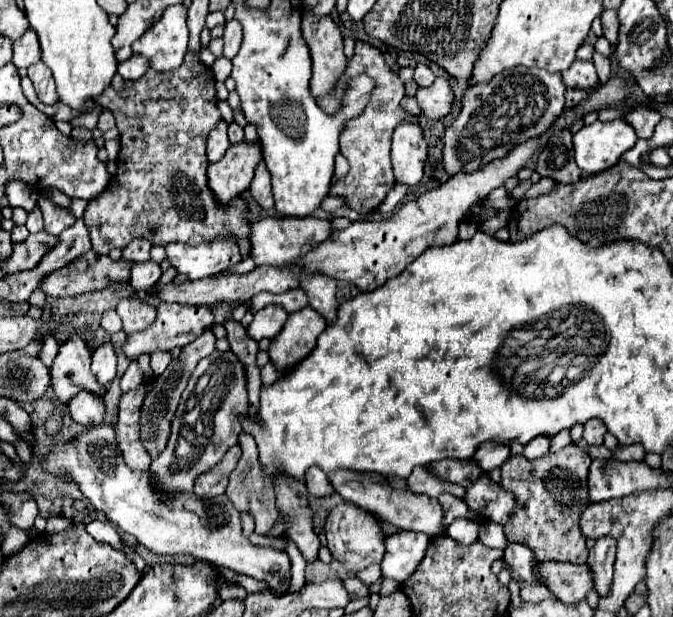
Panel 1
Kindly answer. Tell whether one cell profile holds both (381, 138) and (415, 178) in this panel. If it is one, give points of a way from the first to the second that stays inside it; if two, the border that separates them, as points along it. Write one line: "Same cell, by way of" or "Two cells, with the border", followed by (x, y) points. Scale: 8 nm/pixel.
Two cells, with the border (396, 183), (390, 157), (393, 132), (401, 124), (419, 121)

